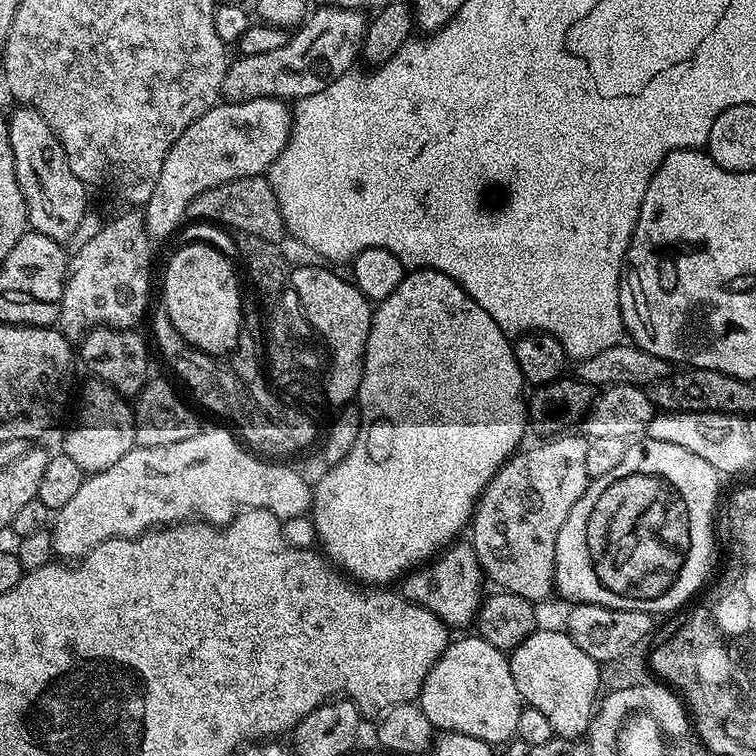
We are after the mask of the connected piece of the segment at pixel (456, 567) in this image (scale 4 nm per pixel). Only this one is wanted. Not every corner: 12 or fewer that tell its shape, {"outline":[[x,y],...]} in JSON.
{"outline":[[454,542],[398,590],[450,628],[471,625],[486,577]]}

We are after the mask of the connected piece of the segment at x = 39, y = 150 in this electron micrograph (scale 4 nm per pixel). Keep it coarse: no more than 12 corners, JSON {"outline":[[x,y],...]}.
{"outline":[[36,108],[7,117],[31,231],[70,239],[89,189]]}

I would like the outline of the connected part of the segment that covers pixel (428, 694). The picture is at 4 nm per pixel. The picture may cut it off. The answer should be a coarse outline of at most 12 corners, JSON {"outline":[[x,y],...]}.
{"outline":[[453,639],[418,703],[433,729],[499,746],[522,701],[509,657]]}

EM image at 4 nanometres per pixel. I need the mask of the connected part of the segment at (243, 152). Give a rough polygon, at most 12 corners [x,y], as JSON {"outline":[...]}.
{"outline":[[283,100],[218,102],[170,146],[144,229],[159,242],[204,191],[264,176]]}

